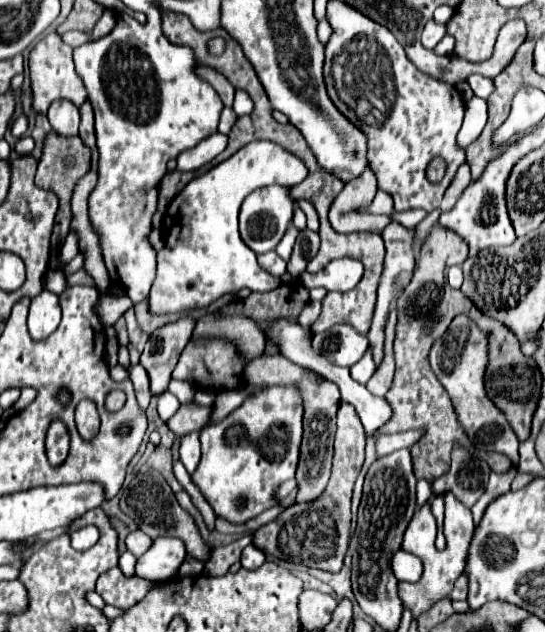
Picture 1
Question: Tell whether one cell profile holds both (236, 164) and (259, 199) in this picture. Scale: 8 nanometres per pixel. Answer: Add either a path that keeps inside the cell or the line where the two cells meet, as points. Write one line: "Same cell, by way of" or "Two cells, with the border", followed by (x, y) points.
Two cells, with the border (256, 254), (243, 243), (238, 226), (238, 216), (245, 197), (261, 187), (280, 185), (290, 188)

